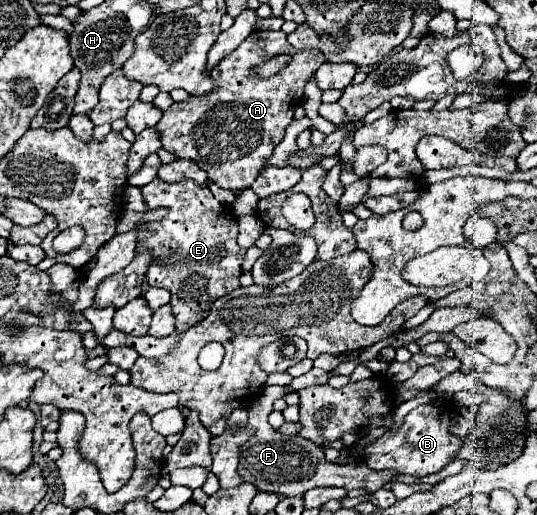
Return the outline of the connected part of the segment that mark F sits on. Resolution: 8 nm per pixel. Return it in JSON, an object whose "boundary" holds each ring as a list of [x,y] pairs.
{"boundary":[[[266,385],[250,405],[248,413],[248,425],[254,427],[254,437],[242,445],[240,451],[240,465],[238,473],[252,483],[258,491],[270,491],[278,493],[282,497],[294,497],[302,495],[308,489],[332,485],[332,487],[344,487],[344,489],[366,489],[368,493],[376,493],[380,487],[384,487],[388,481],[392,481],[398,473],[394,471],[372,471],[364,463],[348,463],[348,465],[336,465],[328,463],[324,457],[324,449],[308,439],[284,439],[282,433],[274,431],[266,421],[272,413],[272,403],[276,399],[282,399],[286,395],[286,387],[278,385]]]}

